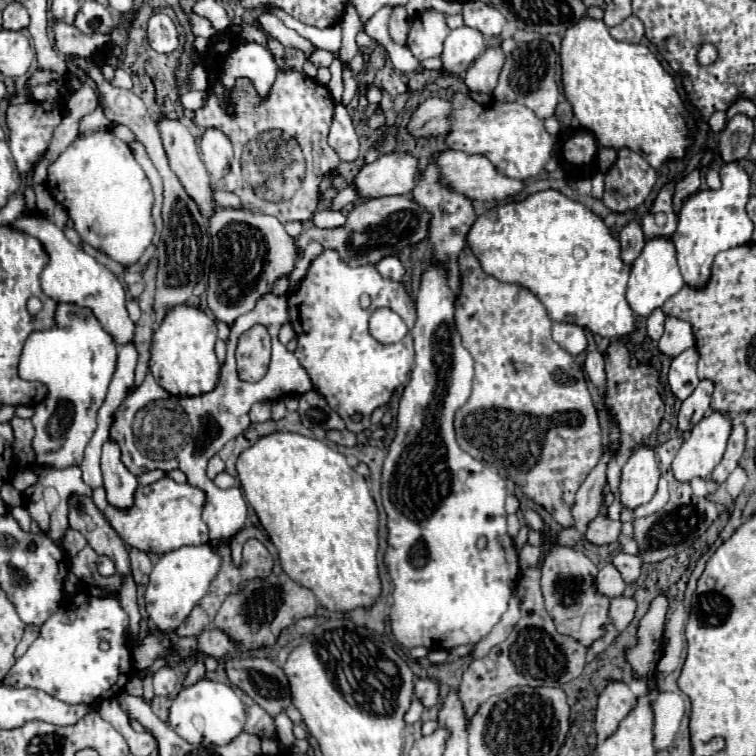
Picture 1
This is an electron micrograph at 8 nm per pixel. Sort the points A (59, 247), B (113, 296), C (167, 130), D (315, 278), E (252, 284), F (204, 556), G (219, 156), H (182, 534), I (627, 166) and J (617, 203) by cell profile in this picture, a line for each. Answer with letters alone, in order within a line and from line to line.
A B
C
D
E
F
G
H
I J

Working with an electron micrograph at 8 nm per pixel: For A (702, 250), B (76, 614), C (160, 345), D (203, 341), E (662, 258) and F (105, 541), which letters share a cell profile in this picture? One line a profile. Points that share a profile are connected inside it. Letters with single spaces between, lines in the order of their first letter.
A
B
C D
E
F

